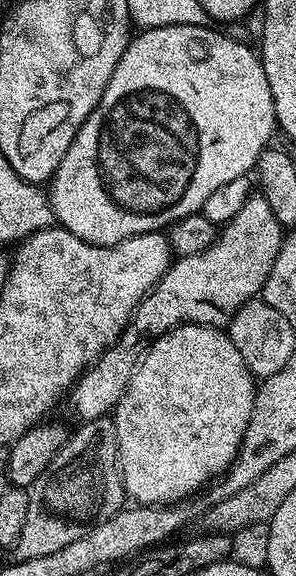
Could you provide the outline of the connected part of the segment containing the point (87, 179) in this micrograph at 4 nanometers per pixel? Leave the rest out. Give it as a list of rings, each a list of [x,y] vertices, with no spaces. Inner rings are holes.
[[[205,24],[151,27],[142,29],[138,33],[138,38],[133,36],[128,39],[125,49],[120,51],[119,57],[112,63],[113,75],[110,76],[109,82],[107,78],[104,83],[96,99],[97,107],[86,116],[85,123],[78,128],[77,139],[74,140],[73,146],[62,156],[61,162],[59,158],[56,163],[55,173],[52,175],[52,178],[54,177],[53,187],[49,190],[49,198],[47,194],[47,202],[51,207],[52,217],[56,221],[57,218],[61,221],[58,222],[60,229],[69,230],[75,237],[96,246],[114,246],[131,236],[160,231],[165,228],[161,226],[175,221],[176,218],[185,218],[188,214],[196,215],[201,205],[207,200],[207,196],[211,196],[211,192],[242,177],[246,172],[241,154],[256,156],[270,145],[269,137],[272,136],[273,130],[275,134],[277,113],[273,107],[271,88],[267,84],[267,76],[261,67],[260,57],[254,51],[252,54],[243,43],[236,42],[235,39],[228,38],[227,35],[220,34],[217,30],[208,30],[208,28],[209,26]]]

